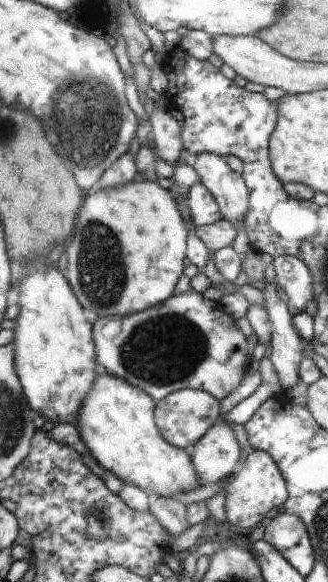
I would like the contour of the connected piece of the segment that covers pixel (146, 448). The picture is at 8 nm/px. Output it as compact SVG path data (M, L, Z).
M98 362L94 363L96 367L96 381L92 391L88 393L80 415L78 415L78 423L76 428L79 435L84 441L84 445L88 447L91 457L94 458L105 471L110 471L118 479L124 483L146 489L151 497L179 498L181 499L187 492L200 487L198 475L194 472L190 456L184 449L178 449L170 445L160 435L160 431L154 423L154 407L156 402L144 391L140 391L138 387L126 383L120 377L110 375L108 371L104 371Z

